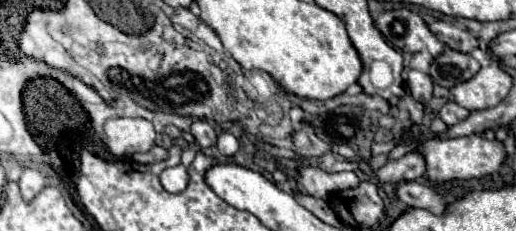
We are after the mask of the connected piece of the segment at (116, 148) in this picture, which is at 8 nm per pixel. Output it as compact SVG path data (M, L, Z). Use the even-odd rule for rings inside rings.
M116 117L104 123L106 145L112 155L128 157L136 151L150 151L156 133L150 121L138 117Z

